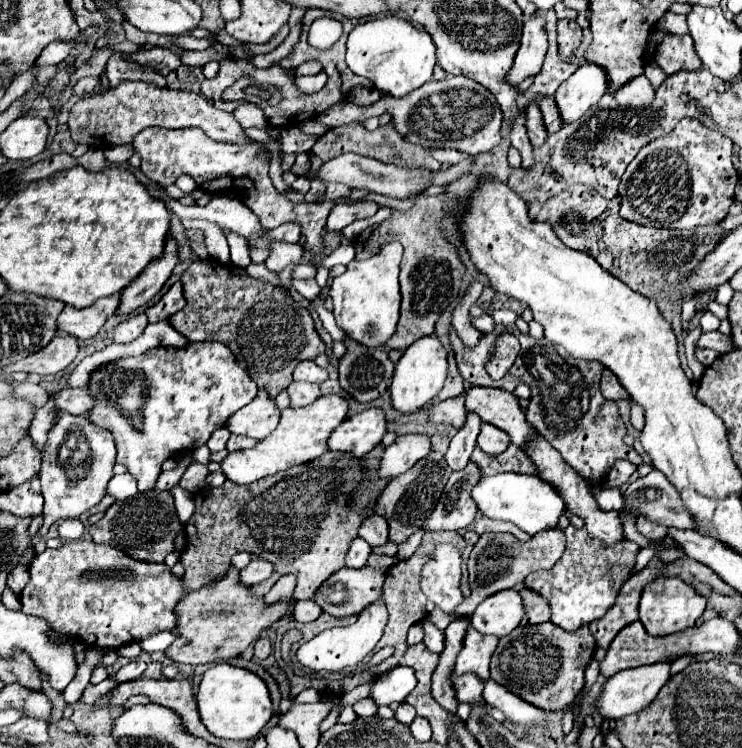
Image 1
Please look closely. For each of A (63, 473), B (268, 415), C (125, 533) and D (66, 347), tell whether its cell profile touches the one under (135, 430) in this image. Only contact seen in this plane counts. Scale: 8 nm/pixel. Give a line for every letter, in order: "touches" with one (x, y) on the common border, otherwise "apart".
A: touches (108, 431)
B: touches (241, 407)
C: touches (145, 490)
D: apart

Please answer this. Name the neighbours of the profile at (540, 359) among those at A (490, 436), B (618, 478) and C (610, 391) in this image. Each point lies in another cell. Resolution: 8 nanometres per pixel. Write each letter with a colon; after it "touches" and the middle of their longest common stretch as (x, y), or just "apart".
A: apart
B: touches (614, 462)
C: touches (600, 390)

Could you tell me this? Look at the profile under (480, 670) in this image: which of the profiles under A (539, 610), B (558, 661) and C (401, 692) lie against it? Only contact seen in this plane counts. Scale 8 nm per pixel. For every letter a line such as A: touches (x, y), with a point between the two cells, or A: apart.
A: apart
B: touches (491, 657)
C: apart

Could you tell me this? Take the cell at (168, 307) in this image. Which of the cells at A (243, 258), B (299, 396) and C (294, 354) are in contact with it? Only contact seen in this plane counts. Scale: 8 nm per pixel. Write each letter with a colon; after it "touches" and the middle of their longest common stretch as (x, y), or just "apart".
A: apart
B: apart
C: touches (184, 299)

